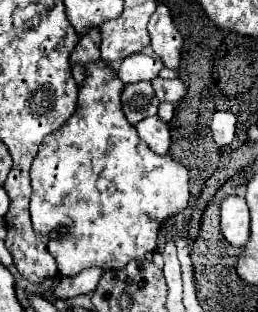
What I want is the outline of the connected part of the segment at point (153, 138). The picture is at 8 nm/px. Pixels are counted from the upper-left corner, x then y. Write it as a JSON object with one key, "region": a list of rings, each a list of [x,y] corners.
{"region":[[[158,117],[142,119],[136,125],[138,137],[158,155],[166,155],[170,147],[170,129],[166,123],[162,123]]]}

